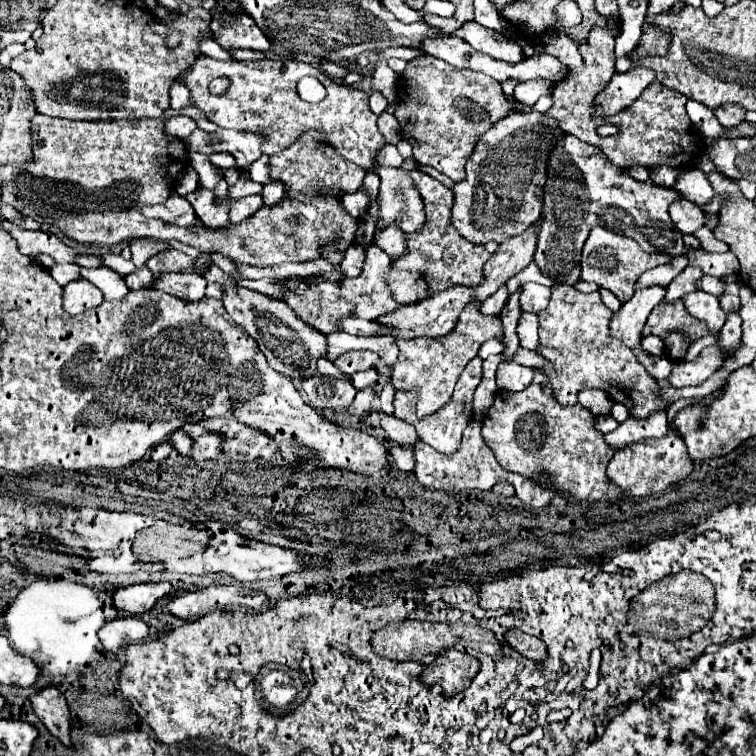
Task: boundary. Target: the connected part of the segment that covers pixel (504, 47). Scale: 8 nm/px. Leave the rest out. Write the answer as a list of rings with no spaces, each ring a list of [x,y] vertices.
[[[478,22],[462,24],[458,32],[454,32],[454,36],[464,38],[472,48],[497,60],[514,64],[524,59],[522,49],[515,41],[496,30],[480,26]]]

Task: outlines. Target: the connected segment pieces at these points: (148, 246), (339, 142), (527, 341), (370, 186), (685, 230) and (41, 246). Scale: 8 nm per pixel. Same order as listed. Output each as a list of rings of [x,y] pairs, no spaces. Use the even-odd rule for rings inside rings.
[[[136,238],[130,242],[130,250],[132,250],[132,262],[136,264],[136,268],[144,266],[144,260],[152,254],[164,252],[168,250],[170,244],[166,240],[154,240],[154,238]]]
[[[200,56],[200,60],[196,60],[182,74],[180,82],[190,90],[196,108],[200,108],[214,124],[240,132],[246,130],[264,134],[268,138],[268,142],[264,144],[264,154],[268,156],[284,150],[284,146],[292,144],[308,128],[320,130],[324,140],[328,140],[328,144],[334,144],[340,156],[352,160],[362,168],[370,168],[376,150],[384,146],[384,138],[376,128],[376,114],[368,106],[368,94],[344,84],[336,84],[318,66],[302,64],[296,60],[282,62],[272,58],[266,58],[262,62],[218,62],[214,58]],[[306,74],[316,76],[326,88],[326,98],[318,104],[300,100],[296,92],[300,76]],[[216,76],[228,76],[232,82],[222,96],[214,96],[208,92],[208,84]]]
[[[522,312],[516,332],[519,336],[519,343],[524,343],[524,347],[536,350],[539,347],[538,316],[528,312]]]
[[[368,170],[368,172],[366,172],[364,188],[368,190],[368,194],[370,194],[370,204],[372,204],[372,200],[378,196],[378,188],[380,188],[380,176],[378,176],[374,170]]]
[[[688,200],[674,202],[670,208],[670,216],[682,234],[694,234],[698,228],[704,226],[704,220],[706,220],[706,214],[702,212],[702,208]]]
[[[16,226],[10,230],[10,234],[18,242],[20,252],[24,252],[26,256],[34,258],[38,252],[46,252],[59,264],[74,262],[87,268],[102,266],[102,260],[98,256],[76,254],[66,244],[62,244],[58,240],[58,236],[54,236],[54,234],[48,234],[42,230],[22,230]]]

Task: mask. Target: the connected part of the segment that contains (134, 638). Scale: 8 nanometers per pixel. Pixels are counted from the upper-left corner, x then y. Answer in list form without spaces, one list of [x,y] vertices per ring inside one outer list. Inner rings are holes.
[[[118,616],[98,632],[104,648],[110,652],[118,652],[128,644],[138,644],[148,638],[148,634],[148,624],[136,616]]]

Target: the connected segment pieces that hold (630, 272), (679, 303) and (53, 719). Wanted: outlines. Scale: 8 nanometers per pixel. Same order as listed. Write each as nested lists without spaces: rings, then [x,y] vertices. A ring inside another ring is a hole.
[[[592,228],[586,244],[584,244],[584,252],[582,252],[582,280],[586,282],[596,282],[600,284],[600,288],[608,288],[610,292],[614,292],[622,302],[628,302],[634,294],[634,282],[638,280],[638,276],[642,272],[646,272],[648,268],[660,266],[660,264],[668,264],[672,260],[670,254],[646,254],[636,240],[622,236],[622,234],[614,234],[606,228]]]
[[[678,298],[674,302],[666,302],[662,300],[654,310],[652,314],[648,316],[648,322],[642,330],[642,336],[658,336],[658,338],[666,338],[668,334],[672,332],[684,332],[684,336],[690,340],[690,342],[696,342],[700,340],[702,336],[718,336],[718,332],[710,332],[706,324],[702,324],[702,320],[696,320],[694,316],[688,314],[686,306],[684,306],[684,300]]]
[[[48,686],[40,690],[36,696],[32,696],[30,700],[32,700],[34,712],[46,724],[50,734],[56,736],[66,748],[72,748],[72,736],[70,736],[72,716],[64,694],[58,688]]]

